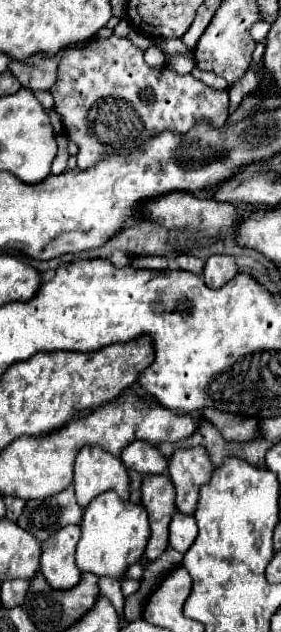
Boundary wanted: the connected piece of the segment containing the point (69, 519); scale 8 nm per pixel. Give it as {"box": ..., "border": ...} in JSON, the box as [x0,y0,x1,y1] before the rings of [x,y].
{"box":[18,484,82,542],"border":[[[70,484],[66,490],[44,498],[44,500],[28,500],[24,512],[18,518],[20,528],[30,532],[38,542],[44,542],[56,530],[68,524],[80,524],[82,508],[76,502],[74,486]]]}

